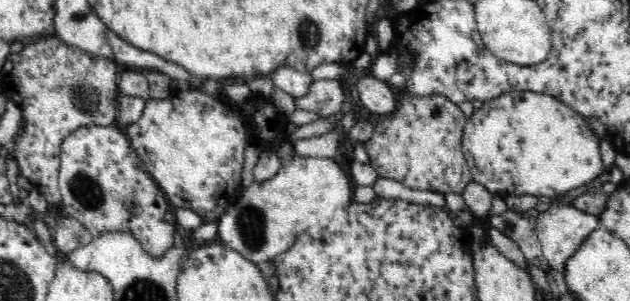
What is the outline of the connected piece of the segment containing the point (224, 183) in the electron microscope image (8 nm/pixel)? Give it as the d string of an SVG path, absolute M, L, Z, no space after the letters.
M197 89L182 90L166 99L145 96L144 103L141 119L123 127L130 146L138 154L144 169L162 188L172 209L190 209L201 215L204 223L212 221L218 214L226 211L226 207L236 201L243 191L240 175L244 169L248 119L240 111L230 109L230 106L216 95L207 95Z

